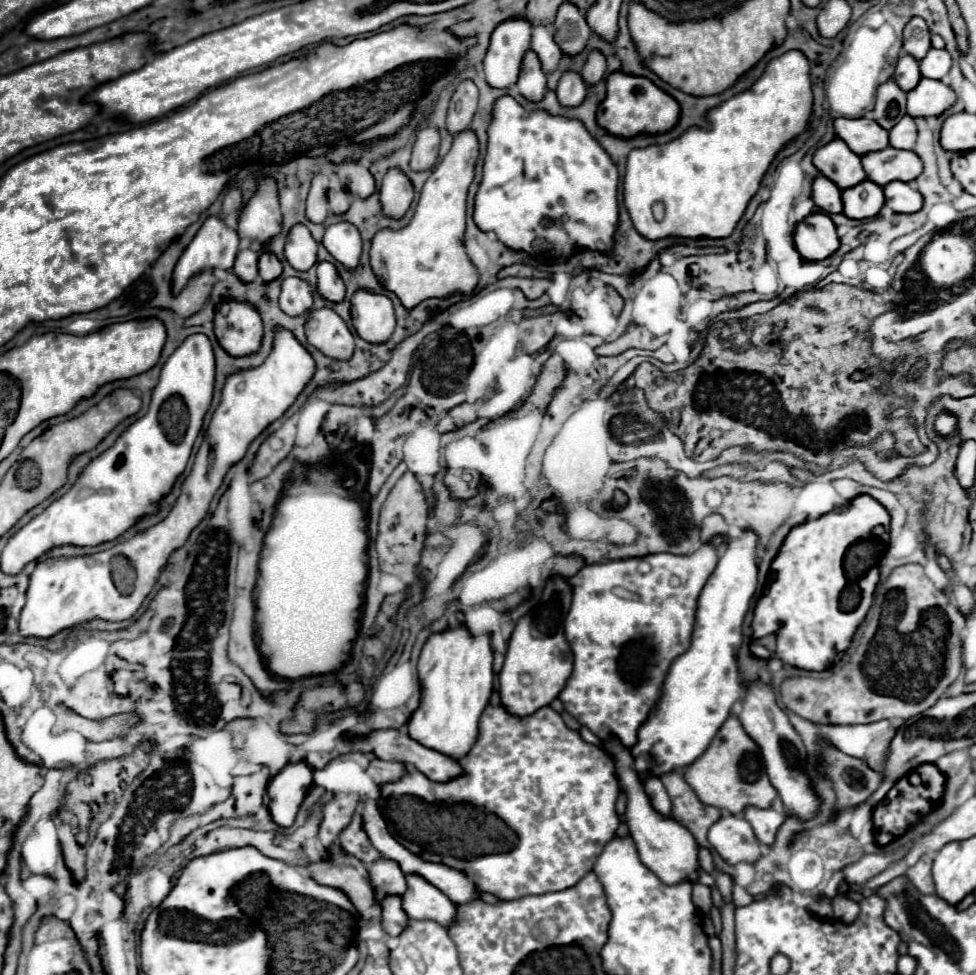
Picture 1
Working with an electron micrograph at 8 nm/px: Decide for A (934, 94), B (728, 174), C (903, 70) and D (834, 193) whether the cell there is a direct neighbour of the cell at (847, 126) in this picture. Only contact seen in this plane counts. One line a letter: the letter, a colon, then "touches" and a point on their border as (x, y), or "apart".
A: apart
B: apart
C: apart
D: apart

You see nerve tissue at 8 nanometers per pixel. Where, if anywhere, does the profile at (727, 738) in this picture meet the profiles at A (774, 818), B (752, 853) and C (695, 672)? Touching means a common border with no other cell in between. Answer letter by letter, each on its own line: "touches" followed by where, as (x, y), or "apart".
A: touches (755, 806)
B: touches (731, 814)
C: touches (708, 744)

